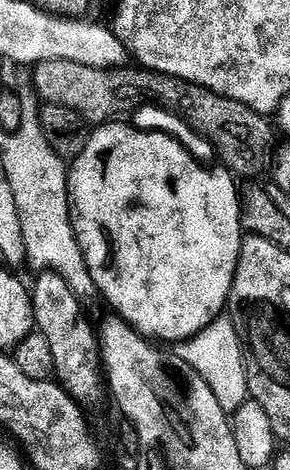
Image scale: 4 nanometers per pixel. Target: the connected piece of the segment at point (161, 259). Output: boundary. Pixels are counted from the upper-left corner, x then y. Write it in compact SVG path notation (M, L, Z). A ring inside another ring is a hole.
M112 120L96 125L91 131L91 139L89 140L89 144L85 148L85 152L81 152L78 158L74 159L73 169L70 171L69 174L69 182L70 185L73 187L73 206L74 209L77 211L78 217L80 214L80 216L83 217L85 221L92 222L92 224L95 226L100 226L100 228L103 229L105 233L107 233L108 240L111 241L111 267L109 267L103 275L98 275L97 278L98 289L102 291L102 293L104 290L104 292L107 293L108 300L111 301L111 310L122 315L125 321L131 323L131 325L133 325L140 332L140 334L146 336L148 339L158 340L157 338L160 338L161 341L172 342L172 344L186 342L187 339L192 338L194 334L200 334L203 329L205 329L206 326L210 324L211 321L213 321L213 319L220 317L220 315L222 315L224 311L226 311L223 309L225 309L227 306L227 298L229 302L229 299L232 297L235 288L235 273L237 272L237 268L239 267L239 257L241 256L241 252L243 251L243 243L245 241L245 210L244 207L241 205L241 194L239 190L238 192L235 191L234 180L236 181L236 179L232 177L230 173L227 173L227 175L222 174L222 172L219 170L209 170L213 168L208 168L206 165L204 165L204 163L196 159L194 155L192 155L190 151L188 151L186 147L178 141L178 139L172 138L168 134L159 133L157 131L139 130L138 127L136 127L134 124L128 124L127 122L126 126L126 124L123 122L125 121Z

